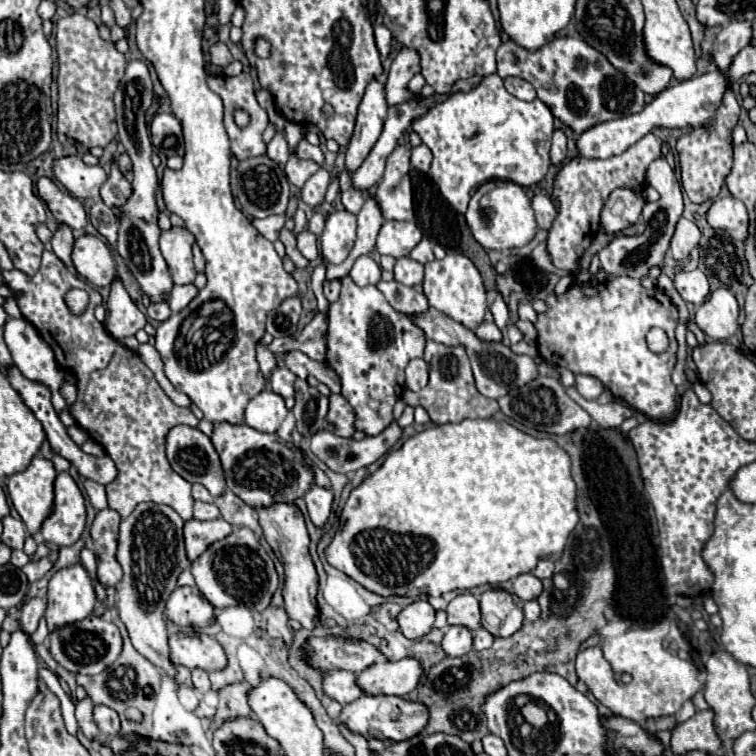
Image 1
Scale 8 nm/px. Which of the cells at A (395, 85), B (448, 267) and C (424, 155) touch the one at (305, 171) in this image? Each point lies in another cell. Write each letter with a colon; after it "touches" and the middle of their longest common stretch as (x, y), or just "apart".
A: apart
B: apart
C: apart

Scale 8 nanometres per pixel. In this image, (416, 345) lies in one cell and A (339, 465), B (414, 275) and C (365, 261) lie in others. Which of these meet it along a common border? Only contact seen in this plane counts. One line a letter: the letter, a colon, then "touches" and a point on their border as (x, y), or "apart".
A: touches (379, 432)
B: apart
C: touches (359, 284)

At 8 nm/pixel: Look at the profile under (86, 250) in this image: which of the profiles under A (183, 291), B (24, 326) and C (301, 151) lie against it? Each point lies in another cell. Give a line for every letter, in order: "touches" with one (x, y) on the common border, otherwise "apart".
A: apart
B: apart
C: apart

